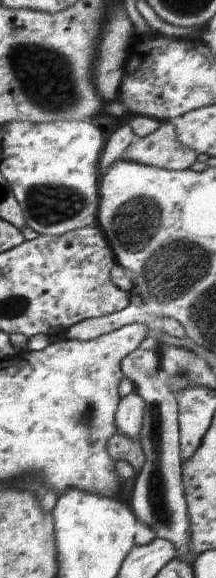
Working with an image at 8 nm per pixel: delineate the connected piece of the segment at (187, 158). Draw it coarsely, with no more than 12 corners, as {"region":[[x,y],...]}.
{"region":[[171,121],[136,138],[122,159],[189,169],[198,155]]}

